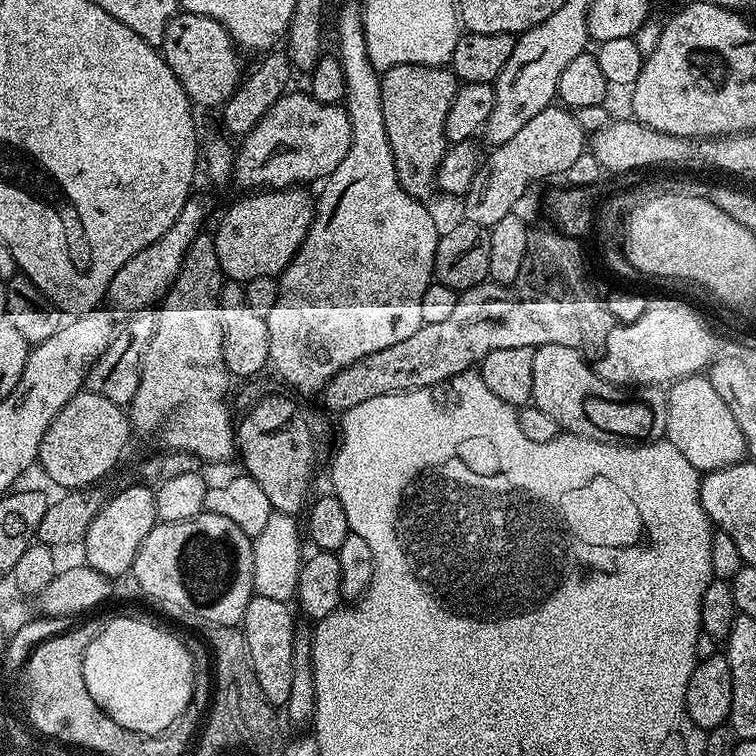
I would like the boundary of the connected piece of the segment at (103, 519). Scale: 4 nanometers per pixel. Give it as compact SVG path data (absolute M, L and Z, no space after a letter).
M133 483L133 488L124 488L117 496L112 496L103 503L100 511L92 520L87 534L82 541L83 559L89 568L117 578L131 573L132 563L150 530L158 522L156 515L156 493L143 484Z

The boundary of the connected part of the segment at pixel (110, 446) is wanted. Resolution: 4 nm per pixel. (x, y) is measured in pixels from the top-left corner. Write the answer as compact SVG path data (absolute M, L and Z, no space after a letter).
M81 390L77 396L70 398L70 402L66 402L66 406L62 406L54 422L50 422L40 443L38 464L39 467L44 467L45 474L62 488L60 490L87 489L90 486L88 484L98 483L117 464L131 436L131 421L121 405L110 402L110 398L102 398L102 394Z

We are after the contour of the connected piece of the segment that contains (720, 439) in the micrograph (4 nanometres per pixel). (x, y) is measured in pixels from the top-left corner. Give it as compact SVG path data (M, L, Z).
M697 374L677 380L667 389L666 395L668 413L663 435L697 472L703 474L722 470L745 459L742 430L738 430L738 422L734 422L730 406L722 402L722 397L719 396L718 390L714 390L712 381L707 375Z

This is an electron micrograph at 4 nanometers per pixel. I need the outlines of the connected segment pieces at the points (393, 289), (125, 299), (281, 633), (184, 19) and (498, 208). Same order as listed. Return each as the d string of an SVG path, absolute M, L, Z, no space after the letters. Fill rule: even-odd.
M359 3L341 6L340 13L336 16L336 36L340 39L340 49L338 49L340 65L346 74L346 90L348 91L346 107L352 131L350 150L346 150L346 158L342 158L342 162L338 162L338 166L334 166L334 170L323 181L324 189L321 190L320 196L318 192L315 197L316 216L312 219L312 225L302 246L278 277L280 297L278 302L274 302L274 310L270 310L270 314L266 318L270 330L270 361L274 368L276 364L277 374L300 392L319 393L328 385L328 380L334 378L334 374L346 370L346 366L366 358L366 354L374 354L374 350L386 350L386 346L395 346L405 338L410 338L410 334L414 334L414 330L418 330L425 324L422 318L422 300L428 285L434 280L436 247L442 235L441 229L436 229L435 218L424 209L425 205L421 201L415 200L410 194L406 194L406 190L402 190L402 186L398 182L398 174L394 170L394 158L390 150L390 138L386 138L386 122L382 119L381 73L370 62L370 54L366 54L364 9Z
M189 198L186 206L182 206L182 214L174 222L174 226L170 226L170 230L166 230L166 234L162 234L158 242L138 250L138 254L130 258L130 266L122 266L122 270L114 274L108 287L108 290L114 290L116 294L111 301L113 305L128 312L127 314L135 314L143 311L144 308L153 307L172 287L194 238L201 235L203 229L200 227L204 224L204 204L196 199Z
M253 595L246 606L242 631L250 650L250 662L256 675L255 687L260 688L263 699L273 706L287 705L290 686L294 683L294 642L298 625L292 621L289 605L278 598Z
M180 10L170 18L165 28L163 58L170 70L174 70L174 78L182 82L182 90L186 90L189 100L197 109L219 109L235 94L242 79L240 56L236 50L237 42L221 24L214 22L214 18Z
M553 106L534 114L510 142L502 142L483 157L480 168L470 182L470 190L462 197L467 223L491 230L502 218L517 211L516 203L528 192L535 180L547 176L563 177L578 157L586 152L586 133L578 126L575 115L563 106Z

